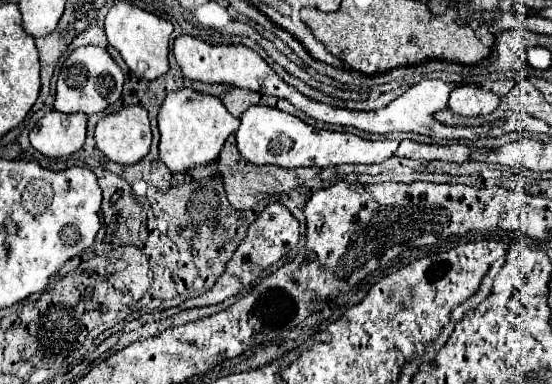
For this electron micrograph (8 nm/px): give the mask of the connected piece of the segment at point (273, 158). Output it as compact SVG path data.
M252 105L248 107L242 117L240 117L240 127L236 129L236 147L240 155L254 163L254 165L278 165L278 167L330 167L330 165L340 165L340 163L382 163L384 159L392 157L394 151L398 149L398 141L390 139L362 139L352 133L340 133L340 131L318 131L312 125L304 123L302 119L274 109L274 107L264 107L264 105Z

